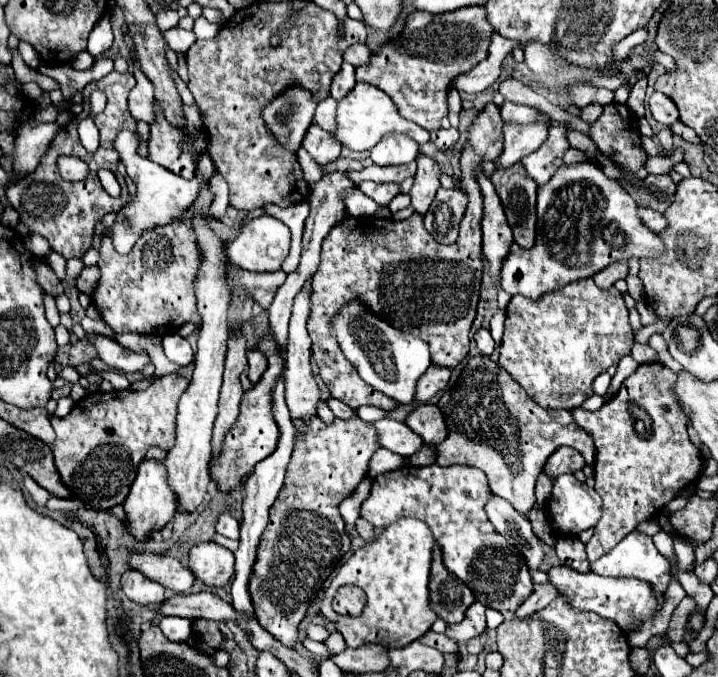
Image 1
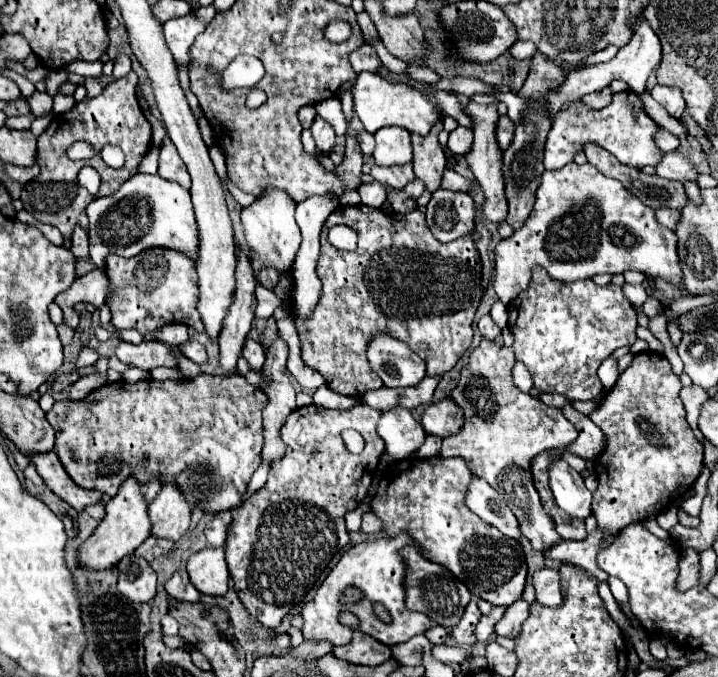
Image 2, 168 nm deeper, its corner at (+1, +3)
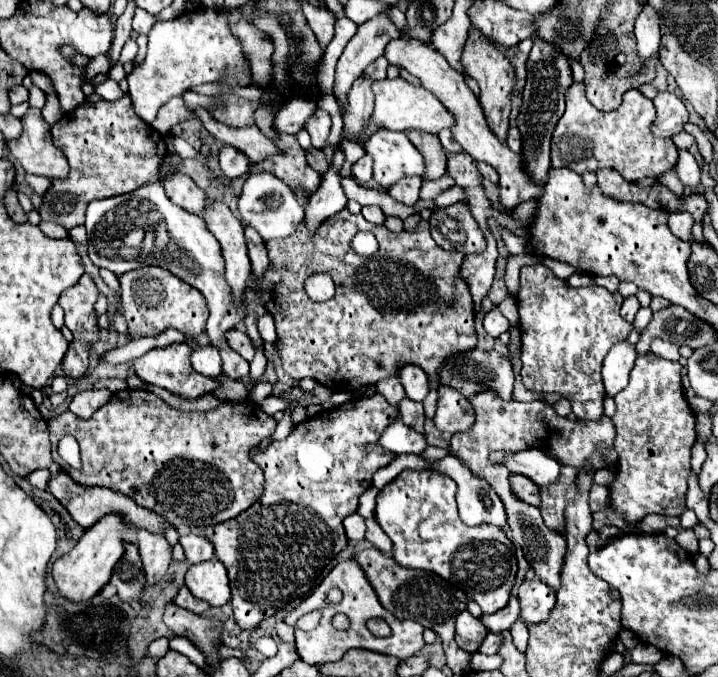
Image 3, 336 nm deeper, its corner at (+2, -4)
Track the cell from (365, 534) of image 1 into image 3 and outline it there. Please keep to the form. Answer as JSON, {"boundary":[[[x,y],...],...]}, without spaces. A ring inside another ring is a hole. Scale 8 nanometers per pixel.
{"boundary":[[[367,518],[365,524],[367,524],[367,534],[365,534],[365,538],[367,538],[377,550],[389,554],[389,552],[391,552],[391,540],[389,540],[389,536],[381,530],[381,526],[375,522],[375,518]]]}

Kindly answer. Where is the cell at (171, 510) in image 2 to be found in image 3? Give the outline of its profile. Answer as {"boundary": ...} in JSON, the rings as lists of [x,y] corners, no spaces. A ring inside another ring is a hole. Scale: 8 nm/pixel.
{"boundary":[[[137,530],[137,546],[147,578],[145,588],[151,588],[163,578],[167,566],[171,564],[171,546],[167,544],[165,536],[151,534],[147,530]]]}

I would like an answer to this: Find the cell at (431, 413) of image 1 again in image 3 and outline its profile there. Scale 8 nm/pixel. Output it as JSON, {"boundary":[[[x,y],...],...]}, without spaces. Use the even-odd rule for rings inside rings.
{"boundary":[[[439,386],[439,400],[437,400],[437,414],[435,414],[435,428],[441,432],[463,432],[473,424],[473,406],[465,396],[449,386]]]}

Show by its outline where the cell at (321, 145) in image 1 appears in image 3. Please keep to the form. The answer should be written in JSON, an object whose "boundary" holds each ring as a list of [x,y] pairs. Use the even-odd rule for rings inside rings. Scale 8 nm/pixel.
{"boundary":[[[317,108],[317,112],[313,112],[313,116],[309,116],[305,130],[311,136],[311,144],[315,148],[323,148],[327,144],[327,136],[329,136],[329,130],[331,130],[331,116],[325,110]]]}

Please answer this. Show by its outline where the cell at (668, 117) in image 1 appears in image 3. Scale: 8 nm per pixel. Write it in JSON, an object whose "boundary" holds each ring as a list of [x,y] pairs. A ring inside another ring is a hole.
{"boundary":[[[659,92],[653,98],[653,104],[657,108],[657,118],[655,118],[655,124],[651,128],[651,132],[655,136],[671,138],[683,130],[685,122],[689,120],[689,112],[687,112],[683,100],[679,100],[671,92]]]}

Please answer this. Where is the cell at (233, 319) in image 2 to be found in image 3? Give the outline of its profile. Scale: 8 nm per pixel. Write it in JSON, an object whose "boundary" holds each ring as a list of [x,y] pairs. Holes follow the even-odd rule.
{"boundary":[[[213,202],[203,216],[207,230],[219,240],[225,258],[225,280],[233,288],[235,300],[241,300],[245,282],[251,274],[251,262],[247,256],[247,244],[243,236],[243,224],[233,216],[227,204]]]}

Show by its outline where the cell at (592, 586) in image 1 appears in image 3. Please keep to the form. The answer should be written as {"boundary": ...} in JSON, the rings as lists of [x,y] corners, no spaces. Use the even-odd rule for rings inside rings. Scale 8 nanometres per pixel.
{"boundary":[[[541,580],[523,582],[517,594],[521,606],[521,622],[523,624],[537,624],[545,622],[553,610],[553,590],[543,584]]]}

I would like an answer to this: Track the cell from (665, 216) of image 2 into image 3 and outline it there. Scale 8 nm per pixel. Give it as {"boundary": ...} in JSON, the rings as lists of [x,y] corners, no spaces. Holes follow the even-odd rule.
{"boundary":[[[673,212],[669,216],[669,228],[671,232],[681,240],[691,240],[691,228],[693,228],[693,216],[689,212]]]}

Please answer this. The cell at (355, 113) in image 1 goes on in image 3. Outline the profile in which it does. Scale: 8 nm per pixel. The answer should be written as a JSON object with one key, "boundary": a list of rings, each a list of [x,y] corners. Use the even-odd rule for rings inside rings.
{"boundary":[[[403,78],[395,80],[377,80],[373,84],[375,92],[375,112],[373,118],[377,124],[381,124],[387,130],[423,130],[437,134],[443,128],[451,128],[455,124],[453,114],[423,86],[413,86],[405,82]]]}

